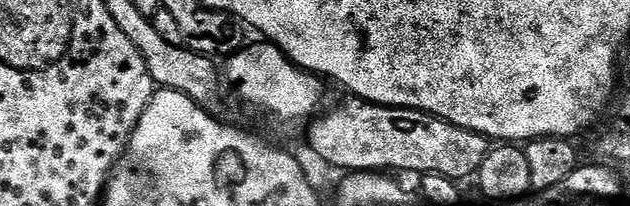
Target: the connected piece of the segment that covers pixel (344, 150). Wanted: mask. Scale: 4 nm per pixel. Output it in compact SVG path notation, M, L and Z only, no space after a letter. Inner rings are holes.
M347 97L340 107L317 119L307 131L307 143L325 162L340 167L343 173L396 167L399 171L416 173L437 171L463 181L470 171L478 172L485 154L485 139L478 132L466 131L438 115L412 107L380 107L378 103Z

